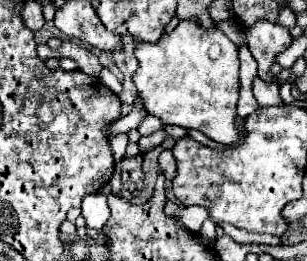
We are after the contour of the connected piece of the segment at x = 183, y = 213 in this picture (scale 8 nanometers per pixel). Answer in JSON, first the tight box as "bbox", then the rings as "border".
{"bbox":[164,201,212,232],"border":[[[167,201],[164,212],[168,216],[180,218],[184,226],[191,232],[199,232],[205,220],[212,220],[207,209],[197,205],[181,208],[175,203]]]}

